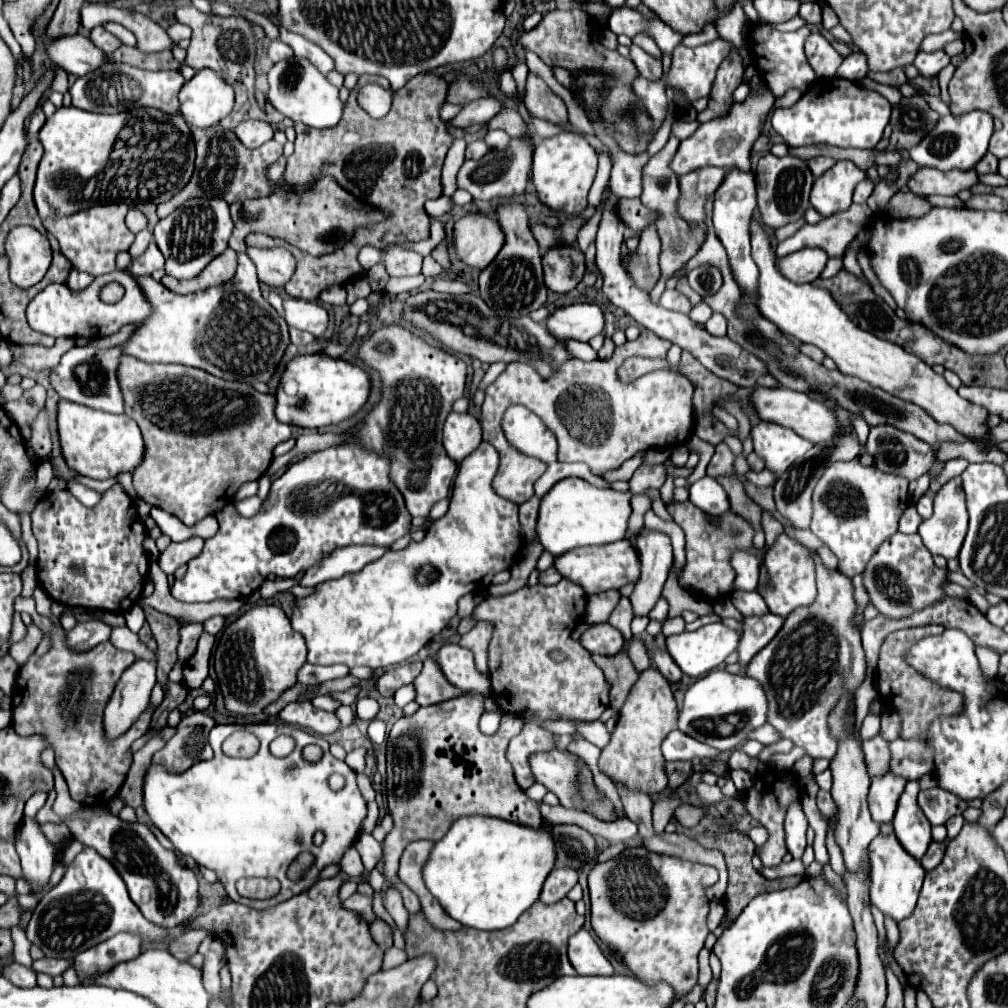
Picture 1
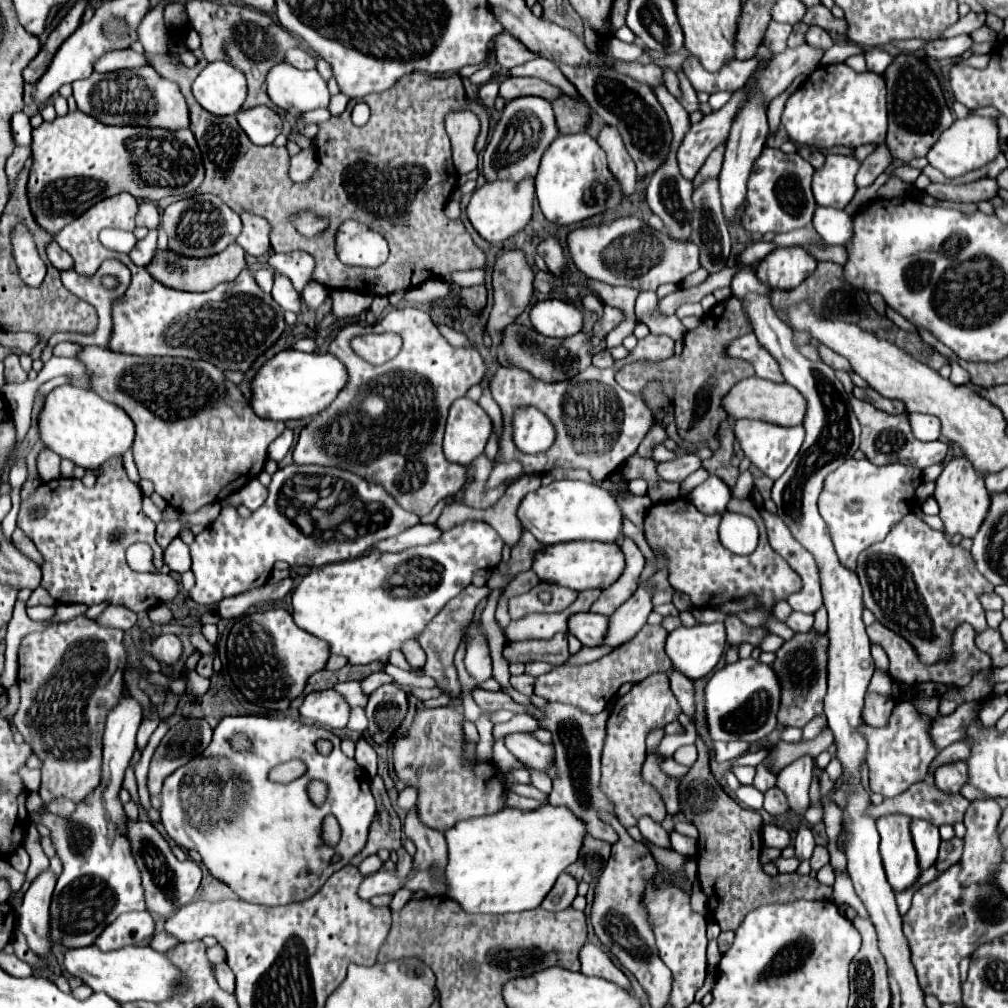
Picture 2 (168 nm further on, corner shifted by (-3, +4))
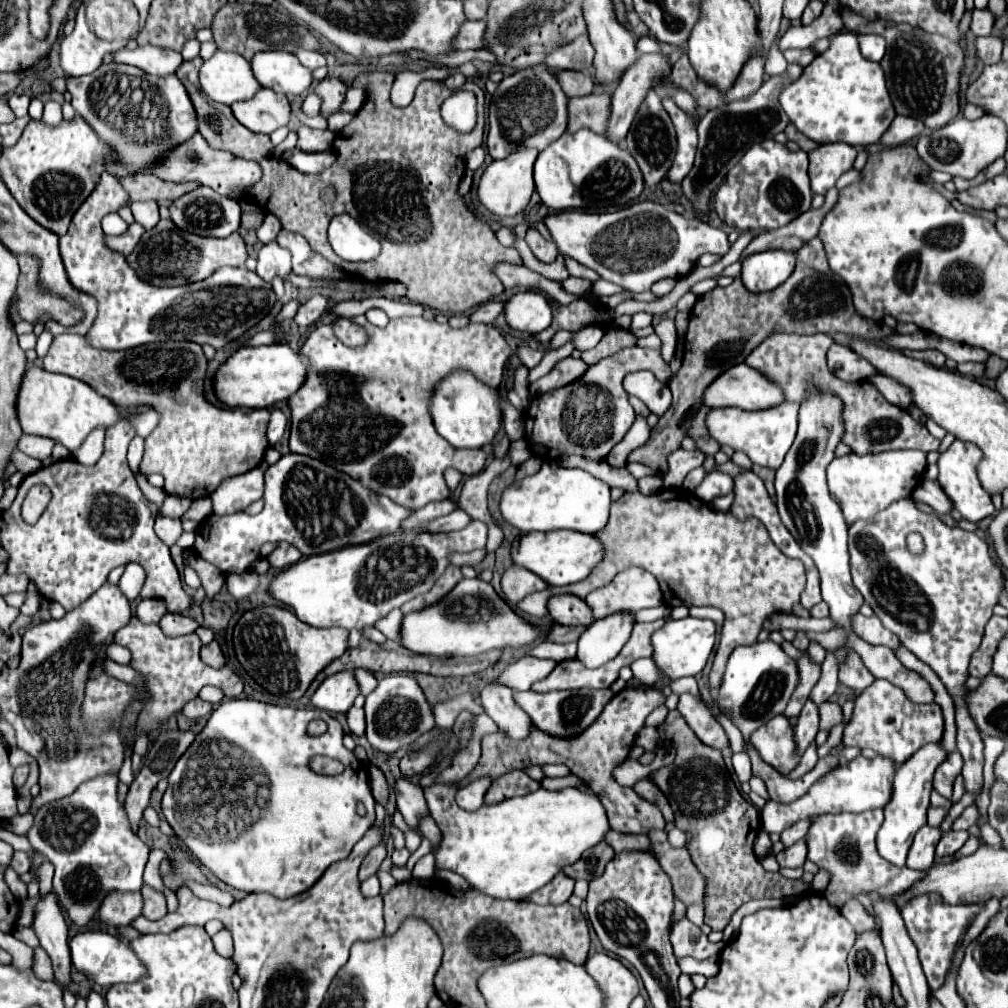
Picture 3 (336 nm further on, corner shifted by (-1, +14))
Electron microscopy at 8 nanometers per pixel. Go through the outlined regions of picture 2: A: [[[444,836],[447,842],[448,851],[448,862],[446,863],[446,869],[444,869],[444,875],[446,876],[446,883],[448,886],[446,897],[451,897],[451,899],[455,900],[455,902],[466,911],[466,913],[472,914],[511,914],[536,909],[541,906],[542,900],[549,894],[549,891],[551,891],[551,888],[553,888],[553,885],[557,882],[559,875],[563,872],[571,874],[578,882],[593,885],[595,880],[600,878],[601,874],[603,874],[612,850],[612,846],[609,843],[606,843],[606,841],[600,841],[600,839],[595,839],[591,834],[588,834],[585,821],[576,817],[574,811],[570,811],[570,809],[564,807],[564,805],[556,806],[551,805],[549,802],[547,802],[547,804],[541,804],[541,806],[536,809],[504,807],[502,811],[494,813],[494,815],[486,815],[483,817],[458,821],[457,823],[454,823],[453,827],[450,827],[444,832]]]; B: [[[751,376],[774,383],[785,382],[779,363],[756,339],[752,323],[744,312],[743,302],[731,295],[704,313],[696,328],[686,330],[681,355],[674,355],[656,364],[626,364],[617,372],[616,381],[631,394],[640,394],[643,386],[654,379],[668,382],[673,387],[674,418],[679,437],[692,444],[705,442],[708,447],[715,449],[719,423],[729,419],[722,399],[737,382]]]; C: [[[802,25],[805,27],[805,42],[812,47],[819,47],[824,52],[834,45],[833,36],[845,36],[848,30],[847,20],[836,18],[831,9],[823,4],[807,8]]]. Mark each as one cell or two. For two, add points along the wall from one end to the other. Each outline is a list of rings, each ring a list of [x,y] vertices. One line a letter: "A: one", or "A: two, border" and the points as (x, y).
A: two, border (588, 834), (579, 848), (578, 857), (565, 871)
B: two, border (753, 333), (739, 335), (727, 346), (726, 351), (731, 357), (748, 361), (754, 375)
C: two, border (805, 27), (816, 24), (833, 35)

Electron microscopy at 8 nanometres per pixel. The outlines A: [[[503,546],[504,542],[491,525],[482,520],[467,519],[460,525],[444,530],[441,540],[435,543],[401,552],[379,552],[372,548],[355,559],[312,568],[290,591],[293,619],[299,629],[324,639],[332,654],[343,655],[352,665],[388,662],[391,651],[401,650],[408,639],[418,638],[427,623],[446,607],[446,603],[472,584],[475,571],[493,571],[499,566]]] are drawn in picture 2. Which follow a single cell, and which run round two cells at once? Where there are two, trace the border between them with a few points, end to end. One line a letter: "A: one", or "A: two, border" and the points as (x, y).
A: one

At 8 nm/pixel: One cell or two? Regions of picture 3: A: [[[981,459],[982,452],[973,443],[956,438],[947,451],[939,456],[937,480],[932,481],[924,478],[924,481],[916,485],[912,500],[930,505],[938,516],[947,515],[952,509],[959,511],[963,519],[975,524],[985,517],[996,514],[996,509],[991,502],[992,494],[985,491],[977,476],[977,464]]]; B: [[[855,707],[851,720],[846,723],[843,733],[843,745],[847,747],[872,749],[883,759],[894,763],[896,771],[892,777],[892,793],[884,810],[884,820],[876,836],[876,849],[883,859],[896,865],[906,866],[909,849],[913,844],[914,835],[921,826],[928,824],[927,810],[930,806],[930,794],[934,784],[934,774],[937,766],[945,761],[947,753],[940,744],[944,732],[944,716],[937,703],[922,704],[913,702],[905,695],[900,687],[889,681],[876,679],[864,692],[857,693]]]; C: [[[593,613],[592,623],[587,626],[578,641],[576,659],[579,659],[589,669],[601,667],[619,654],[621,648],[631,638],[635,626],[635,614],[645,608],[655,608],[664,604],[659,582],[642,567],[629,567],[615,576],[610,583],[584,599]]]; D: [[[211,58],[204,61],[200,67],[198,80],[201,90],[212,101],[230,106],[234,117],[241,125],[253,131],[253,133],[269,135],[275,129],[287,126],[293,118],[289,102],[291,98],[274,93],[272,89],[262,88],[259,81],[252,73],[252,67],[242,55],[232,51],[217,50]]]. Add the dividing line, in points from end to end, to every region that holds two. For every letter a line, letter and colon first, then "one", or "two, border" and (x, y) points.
A: two, border (936, 480), (945, 494), (953, 508)
B: two, border (939, 744), (929, 743), (917, 751), (902, 766), (896, 767)
C: two, border (634, 614), (627, 609), (619, 609), (601, 618), (593, 619)
D: two, border (261, 88), (249, 98), (237, 100), (229, 105)

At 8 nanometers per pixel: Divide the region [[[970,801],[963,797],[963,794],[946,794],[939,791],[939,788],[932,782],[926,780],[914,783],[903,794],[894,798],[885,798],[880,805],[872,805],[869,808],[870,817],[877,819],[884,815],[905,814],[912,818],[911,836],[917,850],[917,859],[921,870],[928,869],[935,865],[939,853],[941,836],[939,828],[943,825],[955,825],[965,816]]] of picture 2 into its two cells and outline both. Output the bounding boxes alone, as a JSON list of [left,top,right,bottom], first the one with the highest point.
[[869,780,970,828],[911,819,941,870]]

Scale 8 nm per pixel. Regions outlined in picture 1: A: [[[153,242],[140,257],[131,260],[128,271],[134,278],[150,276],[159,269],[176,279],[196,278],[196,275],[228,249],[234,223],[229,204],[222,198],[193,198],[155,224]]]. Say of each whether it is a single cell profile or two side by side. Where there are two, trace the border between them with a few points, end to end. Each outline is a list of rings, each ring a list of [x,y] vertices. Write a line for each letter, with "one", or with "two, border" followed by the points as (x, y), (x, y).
A: two, border (153, 242), (164, 258), (165, 268)

